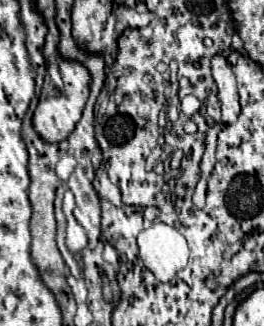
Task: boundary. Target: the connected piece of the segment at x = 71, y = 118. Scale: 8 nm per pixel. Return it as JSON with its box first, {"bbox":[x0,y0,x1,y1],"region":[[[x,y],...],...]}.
{"bbox":[33,55,91,143],"region":[[[59,55],[57,61],[59,61],[61,77],[63,77],[63,87],[61,87],[61,91],[51,87],[51,81],[47,77],[43,91],[41,91],[41,97],[39,97],[39,105],[37,105],[35,115],[33,115],[35,131],[49,143],[57,143],[57,141],[63,141],[69,137],[69,133],[75,129],[77,121],[81,119],[85,101],[89,97],[89,87],[91,87],[91,73],[83,63],[65,59],[63,55]]]}

